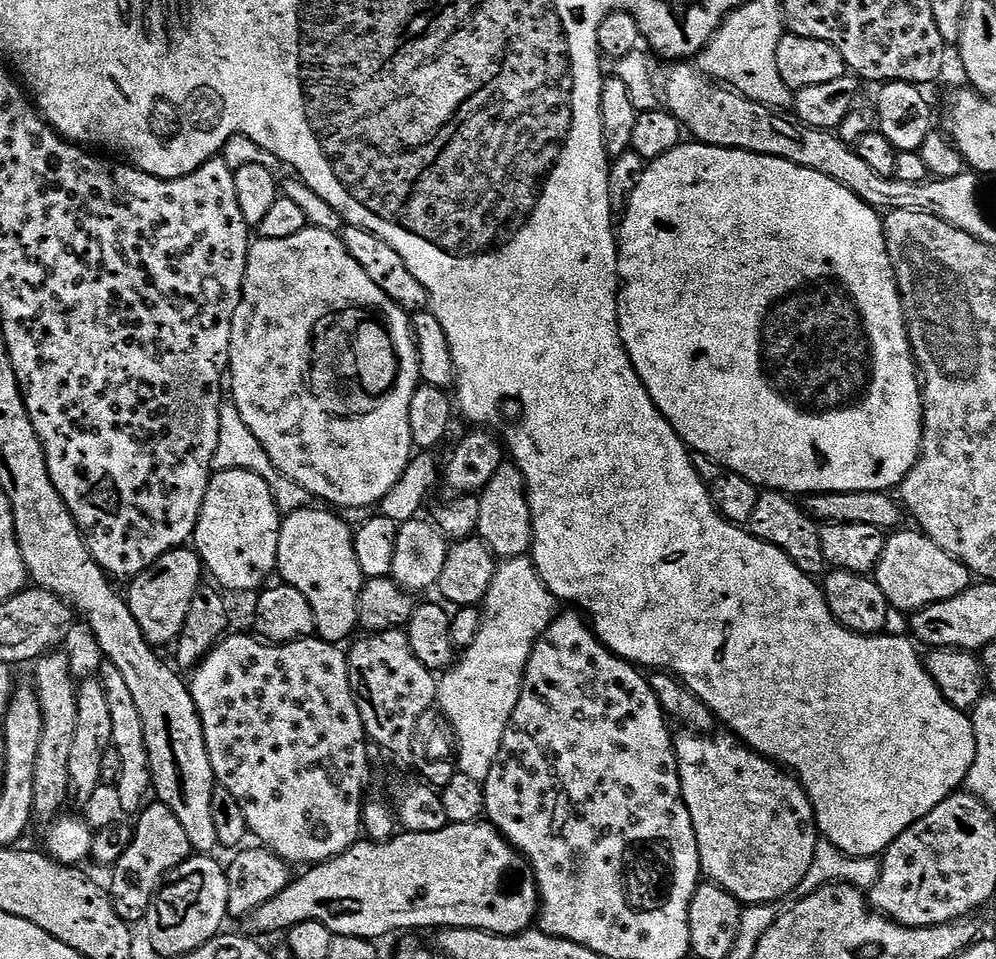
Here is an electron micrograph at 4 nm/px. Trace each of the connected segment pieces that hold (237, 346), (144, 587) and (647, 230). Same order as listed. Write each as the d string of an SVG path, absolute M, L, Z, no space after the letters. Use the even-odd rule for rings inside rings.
M342 250L342 266L318 266L318 272L316 272L316 274L314 274L314 272L312 272L312 274L300 274L300 272L304 272L304 270L286 270L286 272L298 272L298 274L286 274L286 292L272 292L272 290L278 290L278 286L276 286L276 284L284 284L284 282L280 282L280 280L282 280L282 278L284 278L284 276L278 276L278 272L276 272L276 274L274 274L274 272L276 272L276 270L264 270L264 268L258 268L258 266L254 266L254 264L252 264L252 263L251 263L251 262L250 262L250 261L247 261L247 262L246 262L246 274L245 274L245 275L244 275L244 285L243 285L243 286L242 286L242 298L241 298L241 299L240 299L240 305L239 305L239 306L238 306L238 310L237 310L237 311L236 311L236 313L235 313L235 314L234 314L234 318L233 318L233 319L232 319L232 333L231 333L231 334L230 334L230 350L229 350L229 351L228 351L228 371L227 371L227 375L228 375L228 376L229 376L229 377L230 377L230 380L231 380L231 376L232 376L232 396L230 396L230 400L231 400L231 403L234 403L234 404L236 404L236 406L237 406L237 408L238 408L238 412L239 412L239 413L240 413L240 414L241 414L241 416L242 416L242 420L243 420L243 421L244 421L244 423L245 423L245 424L246 424L246 426L248 426L248 427L249 427L249 428L250 428L250 433L251 433L251 434L254 434L254 436L255 436L255 437L256 437L256 438L258 438L258 441L260 441L260 442L261 442L261 444L262 444L262 449L264 449L264 450L266 450L266 454L268 454L268 455L269 455L269 458L270 458L270 462L272 462L272 463L273 463L273 464L274 464L274 466L275 466L275 467L276 467L276 468L277 468L277 470L278 470L278 471L280 471L280 472L281 472L281 474L282 474L282 475L285 475L285 476L286 476L286 478L288 478L288 479L290 479L290 480L293 480L293 481L294 481L294 482L296 482L296 483L297 483L297 484L298 484L298 486L299 486L299 487L300 487L300 489L301 489L301 490L303 490L303 491L304 491L304 492L305 492L305 493L306 493L306 492L307 492L307 491L308 491L308 492L309 492L309 494L310 494L310 495L312 495L312 496L317 496L317 498L318 498L318 499L320 499L320 500L317 500L317 501L320 501L320 502L323 502L323 503L324 503L324 504L325 504L325 505L328 505L328 506L335 506L335 507L336 507L336 508L337 508L337 509L340 509L340 508L368 508L368 507L370 507L370 506L371 506L371 504L376 504L376 503L378 503L378 502L379 502L379 500L384 500L384 499L386 499L386 498L387 498L387 496L388 496L388 499L389 499L389 497L391 497L391 496L392 496L392 495L393 495L393 493L395 493L395 491L396 491L396 483L397 483L397 482L398 482L398 478L402 478L402 474L403 474L403 473L404 473L404 471L405 471L405 470L406 470L406 466L407 466L407 465L408 465L408 464L409 464L409 462L411 462L411 460L412 460L412 458L413 458L413 455L414 455L414 445L413 445L413 442L412 442L412 435L411 435L411 434L410 434L410 402L411 402L411 401L412 401L412 399L413 399L413 398L414 398L414 394L415 394L415 393L416 393L416 389L417 389L417 388L419 388L419 387L420 387L420 385L421 385L421 383L422 383L422 381L421 381L421 376L420 376L420 372L419 372L419 354L418 354L418 352L417 352L417 340L416 340L416 337L414 337L414 335L413 335L413 321L412 321L412 320L411 320L411 319L410 319L410 316L409 316L409 313L407 313L407 312L405 312L405 311L404 311L404 309L403 309L403 308L400 308L400 307L398 307L398 306L397 306L397 305L396 305L396 303L395 303L395 302L393 302L393 300L391 300L391 298L390 298L390 297L388 297L388 295L387 295L387 294L386 294L386 290L378 290L378 285L377 285L377 284L376 284L376 283L374 283L374 281L373 281L373 280L371 280L371 278L370 278L370 274L366 274L366 270L362 270L362 266L358 266L358 262L354 262L354 258L350 258L350 250ZM324 300L340 300L340 302L354 302L354 304L348 304L348 306L342 306L342 308L338 308L338 310L328 310L328 312L326 312L326 314L324 314L324 316L322 316L322 318L320 318L320 320L318 320L318 322L316 322L316 330L314 330L314 310L316 310L316 308L314 308L314 304L324 304ZM384 318L388 318L388 322L390 322L390 330L392 330L392 336L394 336L394 342L396 342L396 346L398 346L398 350L400 350L400 360L402 360L402 362L404 362L404 364L406 364L406 366L410 366L410 362L414 362L414 372L412 372L412 374L410 374L410 372L408 372L408 376L404 376L404 374L402 374L402 376L400 376L400 384L398 384L398 386L396 386L396 388L398 388L398 390L402 390L402 392L398 392L398 394L406 394L406 396L388 396L388 408L384 408L384 410L382 410L382 412L380 412L380 414L376 414L376 416L374 416L374 420L368 420L368 418L366 418L366 422L364 422L364 420L358 420L358 422L356 422L356 426L352 426L352 414L350 414L350 412L348 412L348 410L346 410L346 406L344 406L344 404L342 404L342 396L340 396L340 392L334 392L334 390L330 390L330 392L328 392L328 390L326 390L326 388L324 388L324 386L326 386L326 382L338 382L338 380L340 380L340 372L348 372L348 370L350 370L350 368L352 368L352 358L358 358L358 356L360 356L360 354L358 354L358 352L360 352L360 350L358 350L358 344L360 344L360 330L362 330L362 328L368 328L368 324L370 324L370 328L376 328L376 326L378 326L378 324L380 324L380 322L382 322L382 320L384 320Z
M191 547L175 548L167 552L158 562L154 562L145 572L139 572L131 581L126 593L126 601L142 634L153 646L171 645L179 640L180 631L186 622L186 610L190 610L190 602L194 594L202 587L200 581L202 565L199 556Z
M789 158L789 159L788 159L788 160L787 160L787 162L786 162L786 163L784 163L784 164L688 164L688 172L683 172L683 170L682 170L682 169L681 169L681 168L679 168L679 167L678 167L678 166L672 166L672 168L654 168L654 167L658 167L658 166L648 166L648 167L646 167L646 168L648 168L648 169L646 169L646 170L645 170L645 172L644 172L644 173L642 173L642 174L641 174L641 176L640 176L640 181L638 181L638 182L637 182L637 184L636 184L636 189L634 189L634 190L633 190L633 192L632 192L632 189L631 189L631 192L630 192L630 195L629 195L629 196L628 196L628 197L627 197L627 200L626 200L626 203L625 203L625 204L624 204L624 205L623 205L623 208L622 208L622 211L624 211L624 221L622 221L622 222L621 222L621 224L620 224L620 221L619 221L619 224L618 224L618 231L617 231L617 249L616 249L616 253L617 253L617 254L618 254L618 270L617 270L617 271L616 271L616 272L617 272L617 274L618 274L618 275L619 275L619 276L620 276L620 297L619 297L619 298L618 298L618 330L619 330L619 331L620 331L620 337L621 337L621 338L622 338L622 342L623 342L623 343L624 343L624 349L625 349L625 350L626 350L626 354L627 354L627 355L628 355L628 357L629 357L629 358L630 358L630 362L631 362L631 363L632 363L632 365L633 365L633 366L634 366L634 370L635 370L635 371L636 371L636 373L637 373L637 374L638 374L638 378L639 378L639 379L640 379L640 380L641 380L641 381L642 381L642 383L643 383L643 384L644 384L644 385L645 385L645 386L646 386L646 390L647 390L647 391L648 391L648 393L649 393L649 394L650 394L650 398L651 398L651 399L652 399L652 401L654 401L654 403L656 403L656 405L657 405L657 406L658 406L658 410L659 410L659 411L660 411L660 413L662 413L662 414L663 414L663 416L664 416L664 417L665 417L665 418L666 418L666 419L667 419L667 420L668 420L668 421L670 421L670 423L672 423L672 425L673 425L673 426L674 426L674 430L675 430L675 431L676 431L676 433L677 433L677 434L678 434L678 435L680 435L680 436L681 436L681 437L682 437L682 438L683 438L683 439L684 439L684 443L685 443L685 444L687 444L687 445L688 445L688 447L689 447L689 449L691 449L691 451L692 451L692 452L693 452L693 453L696 453L696 454L699 454L699 452L701 452L701 454L702 454L702 455L704 455L704 456L705 456L705 458L706 458L706 459L708 459L708 460L713 460L713 462L714 462L714 463L716 463L716 464L721 464L721 466L722 466L722 467L724 467L724 468L721 468L721 469L724 469L724 470L727 470L727 471L728 471L728 472L729 472L729 473L732 473L732 474L735 474L735 475L738 475L738 476L741 476L741 477L742 477L742 478L746 478L746 479L747 479L747 480L748 480L748 481L749 481L749 482L750 482L750 483L751 483L751 484L755 484L755 485L756 485L756 487L757 487L757 488L759 488L759 489L761 489L761 490L771 490L771 491L773 491L773 492L782 492L782 493L785 493L785 494L797 494L797 493L796 493L796 492L800 492L800 493L799 493L799 494L815 494L815 493L818 493L818 492L887 492L887 493L891 493L891 492L892 492L892 491L893 491L893 490L896 490L896 489L899 489L899 487L900 487L900 484L901 484L901 483L902 483L902 481L904 481L904 479L906 479L906 478L907 478L907 476L908 476L908 475L909 475L909 474L910 474L910 470L911 470L911 469L912 469L912 468L913 468L913 467L914 467L914 465L916 465L916 460L917 460L917 458L919 458L919 457L920 457L920 443L921 443L921 442L922 442L922 438L923 438L923 437L924 437L924 410L925 410L925 406L924 406L924 398L923 398L923 395L922 395L922 381L921 381L921 378L920 378L920 374L919 374L919 371L918 371L918 369L917 369L917 367L916 367L916 360L915 360L915 358L914 358L914 357L912 357L912 347L911 347L911 346L910 346L910 342L909 342L909 341L908 341L908 327L907 327L907 326L906 326L906 322L905 322L905 321L904 321L904 311L903 311L903 310L902 310L902 302L901 302L901 301L900 301L900 291L899 291L899 290L898 290L898 286L897 286L897 285L896 285L896 275L895 275L895 274L894 274L894 270L893 270L893 269L892 269L892 263L891 263L891 262L890 262L890 254L889 254L889 253L888 253L888 247L887 247L887 246L886 246L886 238L885 238L885 237L884 237L884 222L883 222L883 219L882 219L882 216L881 216L881 213L880 213L880 212L879 212L879 211L877 211L877 209L875 209L875 208L873 208L873 207L872 207L872 205L870 205L870 204L866 204L866 203L864 203L864 201L862 201L862 200L858 200L858 199L855 199L855 198L850 198L850 193L849 193L849 192L848 192L848 191L847 191L847 190L846 190L846 186L842 186L842 185L841 185L841 184L839 184L839 183L838 183L838 182L834 182L834 181L833 181L833 180L832 180L832 179L830 179L830 178L829 178L829 177L826 177L826 176L823 176L823 175L822 175L822 173L819 173L819 172L817 172L817 170L812 170L812 169L808 169L808 168L805 168L805 167L804 167L804 165L803 165L803 163L800 163L800 162L797 162L797 161L796 161L796 160L795 160L795 159L792 159L792 158ZM826 274L834 274L834 276L836 276L836 278L844 278L844 280L806 280L806 278L818 278L818 276L826 276Z

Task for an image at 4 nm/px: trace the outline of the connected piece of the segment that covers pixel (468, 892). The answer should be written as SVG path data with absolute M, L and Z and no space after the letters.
M466 822L465 824L450 824L433 833L412 833L401 831L391 840L361 839L352 848L347 848L342 854L338 854L332 860L325 860L323 864L311 865L307 870L295 877L280 894L274 895L270 901L258 906L250 916L252 922L251 931L256 932L280 932L287 933L289 928L298 926L298 922L322 922L332 931L333 936L353 936L354 938L366 938L379 941L379 936L388 936L391 932L404 932L407 928L432 928L431 930L443 930L445 928L473 928L479 932L493 932L496 936L516 936L520 932L527 932L533 927L540 911L540 889L536 886L536 875L532 872L532 865L500 835L498 829L493 828L488 822Z

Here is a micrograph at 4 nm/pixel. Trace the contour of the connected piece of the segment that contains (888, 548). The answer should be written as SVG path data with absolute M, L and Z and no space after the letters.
M896 530L885 539L884 553L876 567L874 579L891 607L898 613L915 614L938 602L962 594L970 586L970 573L961 560L956 560L942 546L919 530Z

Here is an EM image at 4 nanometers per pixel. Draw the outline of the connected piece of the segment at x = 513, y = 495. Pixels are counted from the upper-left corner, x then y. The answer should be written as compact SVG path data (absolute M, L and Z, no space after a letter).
M504 462L479 493L482 514L478 518L478 536L501 561L529 555L532 547L532 511L528 505L528 493L520 496L520 488L527 488L524 475L515 464Z

